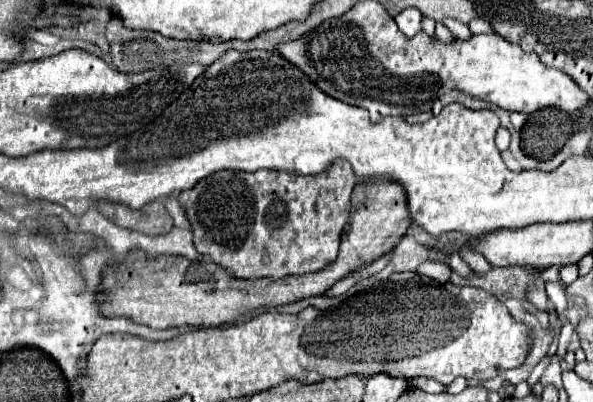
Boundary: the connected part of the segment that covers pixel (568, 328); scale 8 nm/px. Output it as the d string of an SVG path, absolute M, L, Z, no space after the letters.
M567 323L563 326L560 333L559 342L558 342L558 352L556 354L559 357L562 371L572 371L572 369L570 369L570 367L566 365L564 357L565 357L566 351L568 350L568 343L571 339L573 331L574 329L572 325Z

